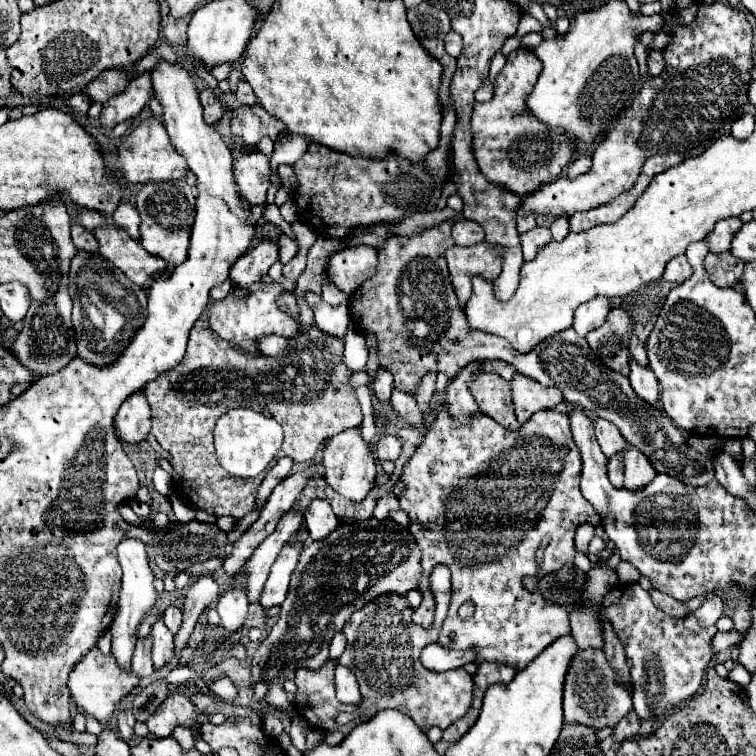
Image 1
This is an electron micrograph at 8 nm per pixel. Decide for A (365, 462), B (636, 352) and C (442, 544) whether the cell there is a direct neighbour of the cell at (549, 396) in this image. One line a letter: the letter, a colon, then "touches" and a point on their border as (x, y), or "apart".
A: apart
B: apart
C: touches (538, 411)

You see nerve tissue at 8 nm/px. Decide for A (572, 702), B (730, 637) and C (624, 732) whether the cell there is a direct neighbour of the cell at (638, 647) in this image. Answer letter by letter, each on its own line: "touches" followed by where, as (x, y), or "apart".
A: touches (632, 698)
B: touches (710, 643)
C: touches (637, 714)

